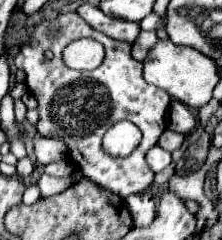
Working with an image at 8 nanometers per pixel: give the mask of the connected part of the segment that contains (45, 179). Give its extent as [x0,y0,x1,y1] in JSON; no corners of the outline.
[38,174,72,196]

